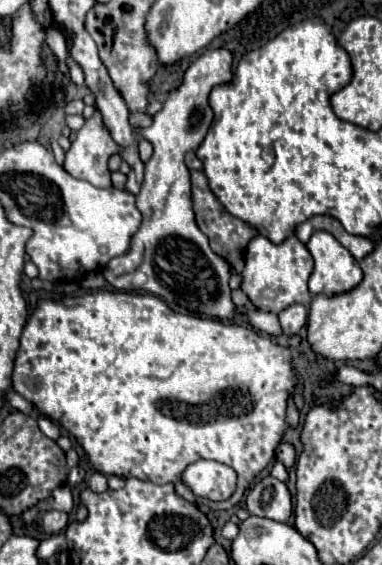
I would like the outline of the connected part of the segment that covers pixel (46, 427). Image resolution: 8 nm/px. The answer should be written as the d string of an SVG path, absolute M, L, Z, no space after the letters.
M45 416L39 418L39 428L41 428L41 432L43 432L47 438L51 438L51 440L59 440L59 436L61 436L59 428L57 428L49 418L45 418Z

